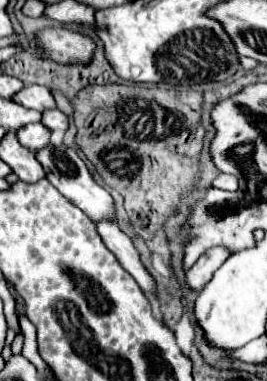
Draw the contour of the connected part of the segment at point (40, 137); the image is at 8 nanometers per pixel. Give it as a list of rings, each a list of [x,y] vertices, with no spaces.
[[[41,122],[27,124],[27,126],[19,128],[19,132],[17,132],[17,138],[19,138],[21,146],[25,146],[33,152],[39,150],[39,148],[45,148],[49,144],[49,136],[51,136],[49,128],[45,128]]]

